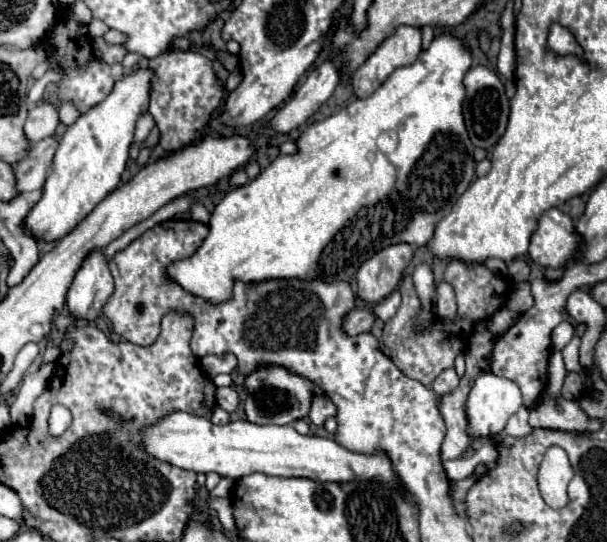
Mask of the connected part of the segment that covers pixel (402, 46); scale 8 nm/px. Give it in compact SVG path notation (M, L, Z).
M397 25L395 33L387 35L379 47L351 73L351 87L357 97L369 97L387 75L399 67L409 65L421 53L421 27Z

